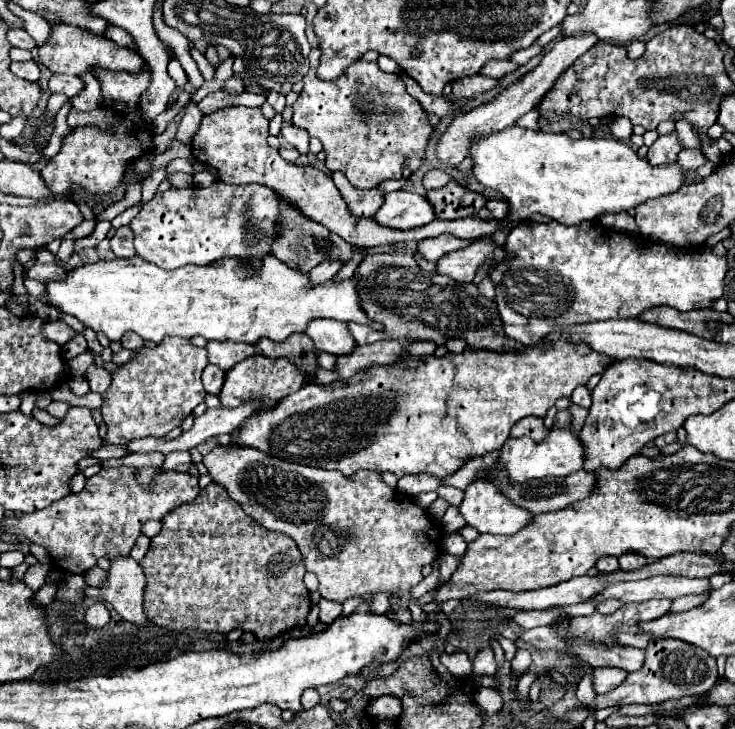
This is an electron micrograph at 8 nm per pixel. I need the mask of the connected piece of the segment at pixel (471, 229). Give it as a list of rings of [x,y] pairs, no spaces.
[[[226,106],[220,110],[214,110],[212,114],[206,114],[202,118],[198,134],[192,138],[192,156],[208,166],[214,166],[218,170],[220,180],[228,184],[264,184],[282,196],[286,200],[294,202],[300,212],[304,212],[308,218],[314,222],[326,226],[334,234],[342,236],[346,242],[354,246],[384,246],[384,244],[394,244],[394,242],[420,242],[430,236],[438,236],[442,232],[454,234],[458,238],[480,238],[480,236],[490,236],[496,228],[506,224],[504,220],[482,220],[478,216],[470,218],[460,218],[460,220],[432,220],[432,224],[426,224],[424,228],[414,228],[408,232],[392,232],[390,228],[380,228],[372,218],[356,218],[348,212],[346,202],[342,200],[338,188],[334,186],[332,178],[320,172],[314,166],[296,166],[292,162],[286,162],[280,152],[266,142],[268,138],[268,120],[262,116],[260,108],[246,108],[246,106]]]

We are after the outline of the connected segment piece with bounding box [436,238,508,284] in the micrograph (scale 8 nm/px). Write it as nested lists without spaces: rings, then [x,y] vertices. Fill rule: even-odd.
[[[482,238],[478,242],[472,242],[468,248],[456,250],[456,252],[448,252],[444,254],[438,262],[436,262],[436,272],[450,276],[456,282],[468,284],[474,280],[474,274],[478,270],[478,266],[492,258],[494,264],[498,264],[500,260],[504,260],[508,254],[504,252],[504,248],[494,246],[488,238]]]

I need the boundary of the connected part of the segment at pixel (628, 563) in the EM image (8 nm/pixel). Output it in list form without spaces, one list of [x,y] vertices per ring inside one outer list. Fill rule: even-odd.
[[[624,554],[618,558],[618,562],[620,562],[622,570],[640,570],[648,564],[648,560],[642,558],[640,554]]]

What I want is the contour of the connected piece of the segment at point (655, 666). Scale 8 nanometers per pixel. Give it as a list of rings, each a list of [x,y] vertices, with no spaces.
[[[650,640],[646,648],[646,662],[640,670],[630,672],[628,680],[612,692],[596,696],[596,708],[608,708],[618,704],[660,704],[666,700],[678,700],[684,696],[704,694],[718,682],[716,658],[708,656],[702,648],[696,648],[682,640]]]

